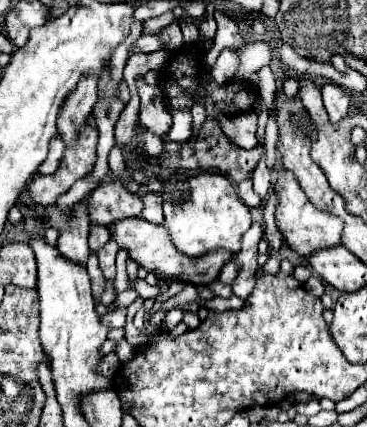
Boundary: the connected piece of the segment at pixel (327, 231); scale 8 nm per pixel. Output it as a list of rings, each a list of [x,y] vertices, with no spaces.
[[[278,169],[278,181],[276,181],[276,191],[278,191],[278,207],[276,207],[276,225],[280,229],[280,233],[284,235],[286,245],[296,251],[300,257],[308,257],[318,249],[328,249],[328,247],[336,247],[340,243],[340,235],[342,235],[342,227],[344,221],[334,217],[334,215],[326,215],[322,211],[318,211],[316,207],[312,207],[310,199],[306,199],[306,193],[300,189],[298,181],[294,179],[294,173],[288,169]]]

